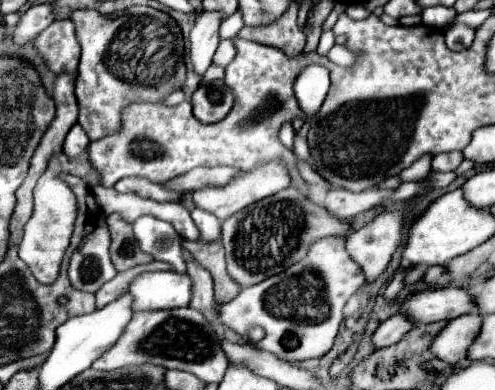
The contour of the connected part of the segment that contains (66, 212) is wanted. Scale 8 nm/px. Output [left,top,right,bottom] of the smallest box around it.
[19,152,99,284]

